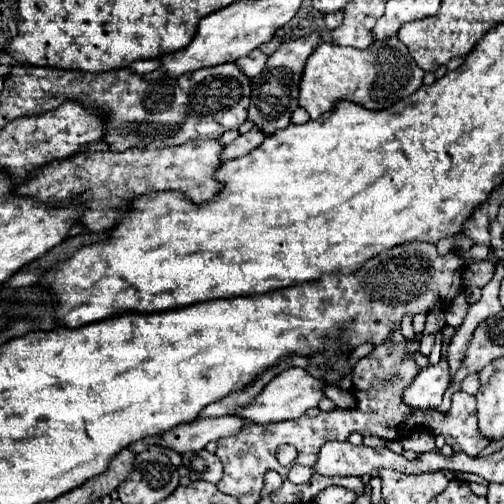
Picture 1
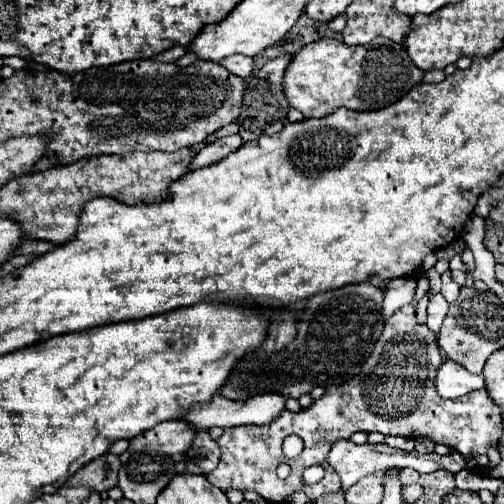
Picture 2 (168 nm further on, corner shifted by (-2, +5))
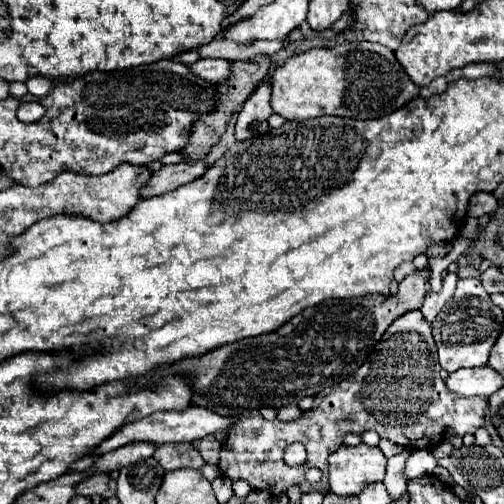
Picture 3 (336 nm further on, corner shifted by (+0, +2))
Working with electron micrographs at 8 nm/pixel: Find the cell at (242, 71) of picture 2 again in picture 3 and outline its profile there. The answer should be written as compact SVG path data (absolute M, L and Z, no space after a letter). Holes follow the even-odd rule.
M206 58L206 60L198 60L190 66L190 70L208 80L208 82L222 82L224 78L228 78L228 74L232 74L232 62L224 60L224 58Z

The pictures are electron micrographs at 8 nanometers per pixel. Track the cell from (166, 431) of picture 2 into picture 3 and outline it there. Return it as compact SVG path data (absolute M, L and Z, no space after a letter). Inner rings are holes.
M132 442L132 444L120 446L118 450L112 450L104 456L100 456L100 460L96 462L96 468L104 470L104 472L112 472L112 470L124 468L128 464L134 464L138 460L150 458L156 452L156 448L158 448L158 444L152 444L152 442Z

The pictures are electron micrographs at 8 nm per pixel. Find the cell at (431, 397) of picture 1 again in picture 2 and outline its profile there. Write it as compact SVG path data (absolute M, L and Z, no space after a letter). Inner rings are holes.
M454 361L442 363L436 377L436 391L444 399L456 399L468 395L476 389L484 389L484 377L468 373L462 365Z

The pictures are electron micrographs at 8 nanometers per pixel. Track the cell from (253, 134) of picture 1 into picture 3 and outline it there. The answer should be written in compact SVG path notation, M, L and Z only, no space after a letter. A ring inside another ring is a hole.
M200 158L200 162L180 162L180 164L168 164L162 166L154 176L150 178L148 186L144 186L142 196L158 196L164 192L170 192L182 184L188 184L196 178L200 178L206 172L206 158Z

